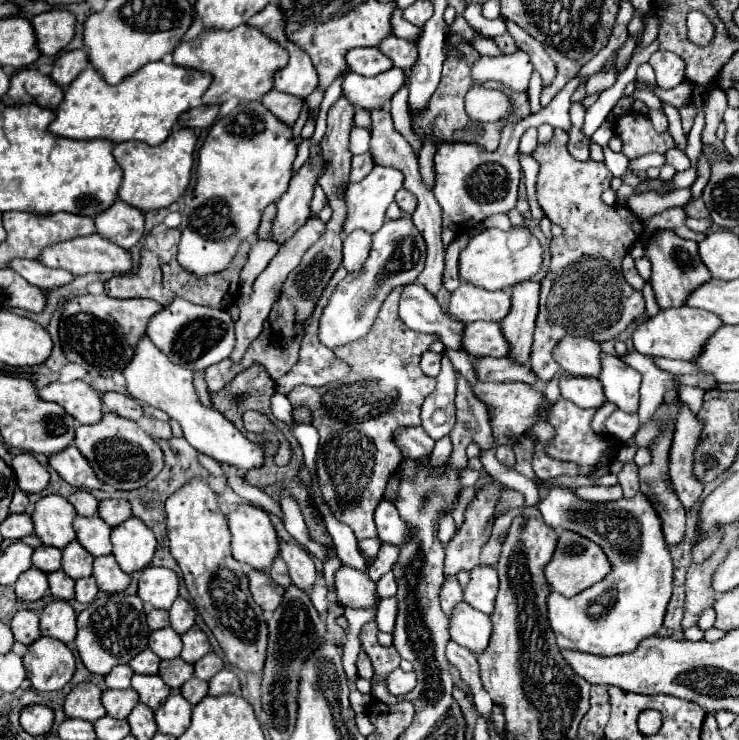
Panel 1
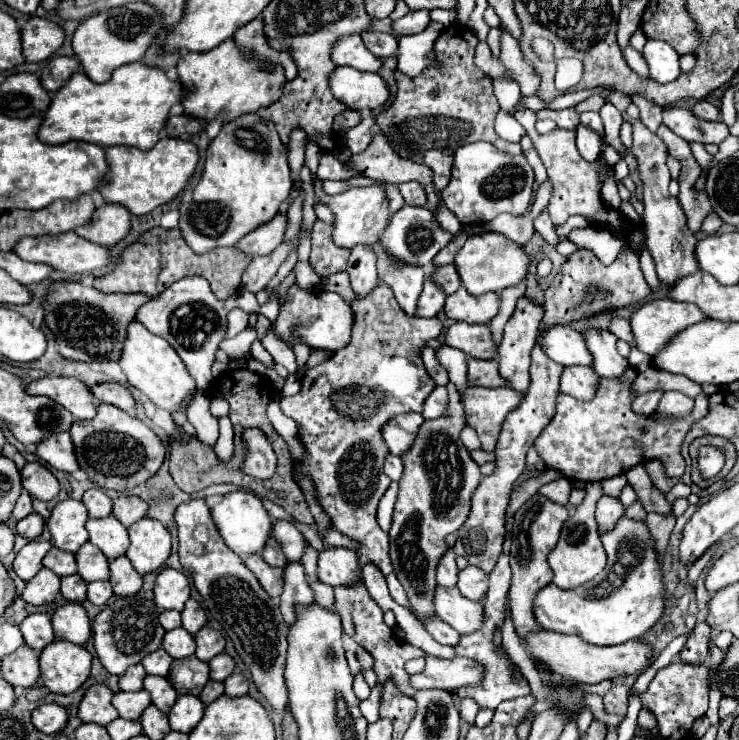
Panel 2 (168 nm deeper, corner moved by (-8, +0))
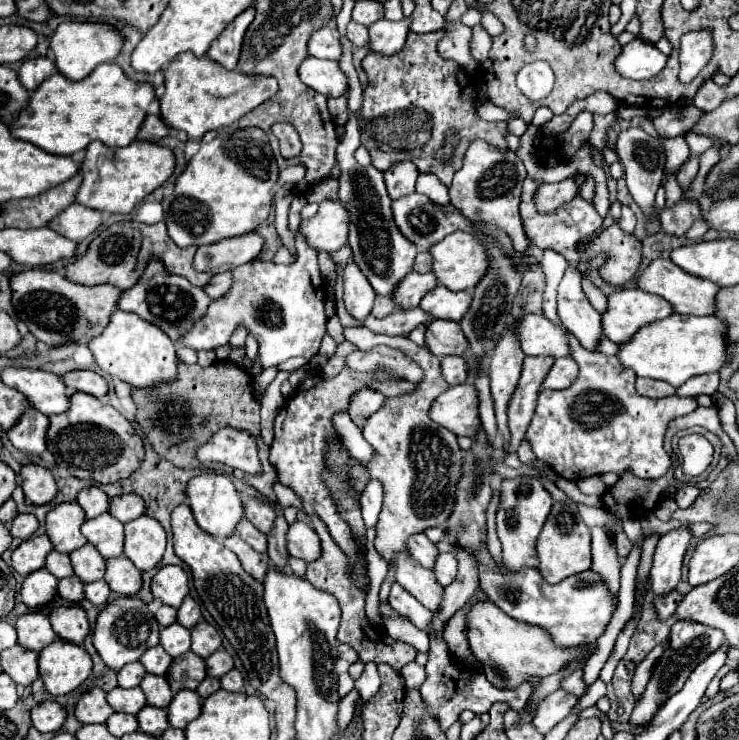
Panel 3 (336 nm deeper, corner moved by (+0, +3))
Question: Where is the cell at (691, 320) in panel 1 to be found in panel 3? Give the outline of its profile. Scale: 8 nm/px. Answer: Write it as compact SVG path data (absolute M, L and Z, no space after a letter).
M616 289L602 313L602 331L614 343L628 341L640 327L672 315L672 307L658 295L640 289Z

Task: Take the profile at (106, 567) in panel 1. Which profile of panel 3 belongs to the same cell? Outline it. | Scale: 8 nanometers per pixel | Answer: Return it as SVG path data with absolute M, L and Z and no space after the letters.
M114 557L106 561L106 583L120 595L136 595L142 587L142 571L132 565L128 557Z

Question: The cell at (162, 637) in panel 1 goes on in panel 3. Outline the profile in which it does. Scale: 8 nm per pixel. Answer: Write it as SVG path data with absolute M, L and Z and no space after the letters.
M172 623L162 629L160 645L166 649L168 655L180 657L190 651L190 631L178 623Z

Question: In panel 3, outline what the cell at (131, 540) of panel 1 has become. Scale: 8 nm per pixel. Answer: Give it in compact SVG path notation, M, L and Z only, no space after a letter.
M138 517L124 525L126 541L124 541L124 555L140 569L150 571L154 569L166 549L166 531L158 521L152 517Z

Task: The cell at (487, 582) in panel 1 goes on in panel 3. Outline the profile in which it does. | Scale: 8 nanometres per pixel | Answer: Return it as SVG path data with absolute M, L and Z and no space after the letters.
M438 553L436 563L434 563L436 581L446 587L446 585L450 585L450 581L454 581L456 573L458 573L458 561L456 561L454 553Z

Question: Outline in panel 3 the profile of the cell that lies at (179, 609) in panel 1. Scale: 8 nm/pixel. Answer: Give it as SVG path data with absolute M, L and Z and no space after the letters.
M186 595L182 607L178 609L178 623L184 625L186 629L192 629L192 627L198 623L200 617L202 617L200 605L198 605L190 595Z

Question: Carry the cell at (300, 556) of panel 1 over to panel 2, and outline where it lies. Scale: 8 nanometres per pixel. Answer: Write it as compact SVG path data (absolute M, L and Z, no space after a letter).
M286 520L274 522L272 536L278 540L278 544L282 546L284 556L290 562L302 562L302 556L306 552L308 542L304 540L304 536L300 534L300 530L292 522L286 522Z

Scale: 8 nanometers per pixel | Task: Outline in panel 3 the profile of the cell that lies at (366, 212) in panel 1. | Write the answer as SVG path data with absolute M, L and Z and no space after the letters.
M322 201L314 217L302 219L298 231L314 251L334 253L348 241L348 211L340 201Z

